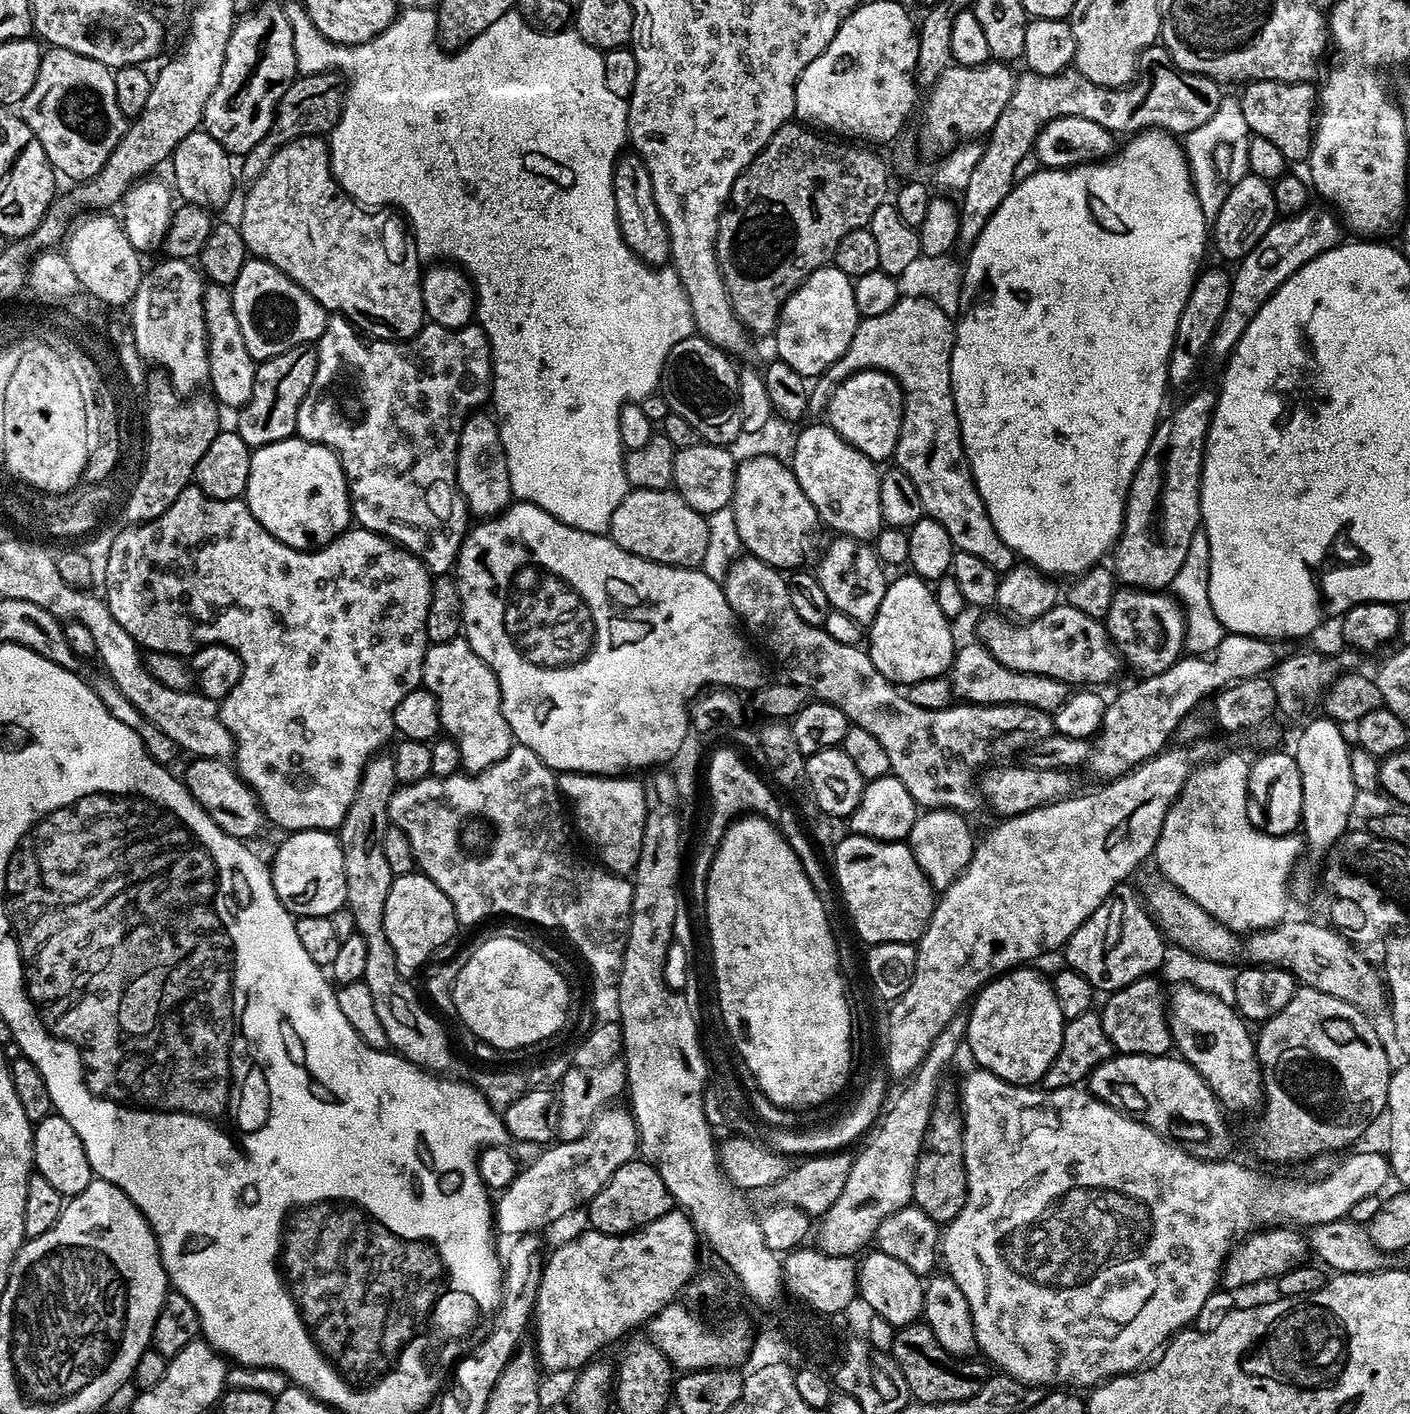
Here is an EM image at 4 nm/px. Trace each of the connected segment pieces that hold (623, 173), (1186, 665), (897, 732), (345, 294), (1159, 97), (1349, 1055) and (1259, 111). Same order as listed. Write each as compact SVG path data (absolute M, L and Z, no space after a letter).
M628 150L616 159L614 166L614 210L618 214L618 230L634 250L636 257L653 266L664 266L671 261L670 234L666 230L666 222L662 222L662 214L658 214L658 202L654 202L654 186L650 182L650 172L637 156L635 151Z
M1229 632L1224 635L1222 642L1213 652L1185 655L1177 660L1174 666L1170 666L1170 670L1166 670L1162 674L1137 679L1138 682L1133 688L1118 693L1116 701L1113 704L1111 701L1105 707L1102 726L1091 745L1086 768L1089 768L1094 775L1101 776L1099 778L1101 781L1111 782L1117 776L1126 774L1131 768L1136 768L1142 762L1146 762L1150 757L1165 751L1170 744L1168 739L1175 734L1176 727L1178 727L1178 732L1181 725L1185 723L1184 716L1198 707L1207 696L1208 699L1215 697L1217 692L1229 688L1240 680L1249 680L1255 676L1271 673L1278 663L1276 648L1277 645L1273 641L1265 640L1263 636L1247 636L1246 634Z
M744 554L736 559L724 575L722 587L726 602L730 602L736 619L753 637L756 635L760 639L759 647L764 647L784 667L784 672L788 675L785 677L791 683L808 689L813 697L819 698L825 704L838 706L838 710L846 713L855 727L870 730L870 734L878 738L879 744L886 750L886 758L890 758L891 775L897 776L902 786L910 790L921 809L953 808L961 814L969 814L968 812L975 810L976 800L978 804L978 788L974 783L978 776L976 768L984 770L997 762L1007 761L1004 759L1011 754L1012 748L1020 748L1023 744L1036 746L1053 735L1053 717L1025 704L956 702L942 710L926 710L914 706L914 702L910 702L897 685L891 684L879 672L863 647L838 642L838 638L830 638L823 626L805 622L790 602L785 573L779 568L771 568L758 558Z
M299 136L299 138L297 138L294 142L290 142L286 146L282 146L270 158L270 162L266 166L266 170L262 170L262 174L260 175L260 177L257 180L251 181L251 183L249 183L247 187L248 193L246 193L244 196L244 213L242 213L240 216L241 221L239 220L238 227L242 234L242 238L245 240L247 251L251 253L253 257L265 260L266 262L270 262L274 266L278 266L278 270L282 270L282 274L286 274L290 277L291 280L293 280L294 282L298 282L298 286L302 286L302 290L306 290L306 294L310 294L310 298L314 298L315 300L317 300L318 303L322 305L326 309L326 311L328 311L328 313L344 316L347 320L352 321L352 323L356 325L357 329L359 329L361 333L367 334L369 337L375 338L377 340L409 340L410 338L414 338L416 335L419 334L421 328L423 328L426 323L426 317L424 315L424 303L422 302L422 286L420 285L422 279L421 258L417 254L417 252L410 247L410 240L409 237L406 235L406 232L406 237L404 237L403 230L400 228L396 228L393 230L392 233L389 234L387 240L387 238L384 237L383 230L380 229L379 222L376 221L374 217L372 217L375 215L373 215L373 213L369 211L369 209L357 204L356 201L353 200L352 197L349 196L348 193L345 192L339 184L337 184L336 179L332 177L332 158L330 155L330 144L327 139L321 138L319 136Z
M1153 46L1145 50L1140 55L1140 64L1144 66L1148 64L1148 73L1145 76L1144 73L1137 75L1127 88L1098 86L1094 82L1090 82L1090 78L1086 78L1075 70L1059 72L1053 76L1043 76L1030 71L1017 75L1014 94L1010 94L1010 102L1006 102L1006 108L999 115L998 122L994 122L992 131L983 141L978 166L974 166L974 170L970 173L970 182L966 182L964 191L959 197L959 243L971 246L978 238L978 234L982 234L982 230L988 219L994 214L994 210L998 210L998 206L1002 206L1002 198L1006 198L1006 194L1010 194L1012 185L1018 179L1016 167L1027 156L1030 156L1038 134L1042 130L1042 126L1046 126L1046 122L1059 116L1073 116L1074 118L1090 118L1090 122L1098 122L1098 126L1110 130L1113 134L1121 134L1120 132L1135 134L1147 132L1149 128L1159 128L1162 132L1173 134L1187 134L1190 130L1198 130L1198 126L1202 126L1202 122L1206 122L1214 114L1214 110L1218 110L1222 99L1221 85L1210 79L1209 76L1184 72L1181 68L1176 67L1172 62L1172 55L1163 46Z
M1303 986L1297 987L1296 993L1294 994L1294 998L1290 998L1290 1002L1286 1002L1286 1006L1282 1010L1278 1010L1278 1014L1274 1014L1274 1018L1270 1018L1269 1020L1263 1021L1259 1025L1260 1028L1260 1036L1255 1037L1256 1042L1256 1057L1258 1058L1258 1062L1260 1063L1260 1082L1262 1085L1262 1089L1264 1092L1264 1099L1262 1101L1262 1111L1259 1113L1260 1116L1260 1125L1256 1128L1256 1133L1252 1136L1252 1148L1257 1152L1258 1155L1261 1156L1264 1160L1269 1160L1272 1164L1292 1164L1295 1160L1305 1160L1309 1161L1311 1158L1315 1158L1321 1156L1323 1154L1333 1154L1332 1152L1336 1151L1338 1148L1347 1149L1349 1146L1347 1144L1352 1144L1356 1139L1359 1138L1360 1135L1363 1134L1364 1131L1368 1128L1368 1120L1372 1120L1376 1115L1383 1113L1385 1109L1388 1107L1388 1087L1390 1086L1390 1078L1392 1077L1392 1073L1394 1071L1393 1065L1388 1065L1388 1052L1384 1049L1384 1044L1380 1041L1380 1036L1376 1033L1376 1028L1371 1024L1369 1017L1365 1015L1365 1013L1361 1012L1360 1009L1355 1008L1350 1002L1342 1002L1342 998L1334 998L1330 994L1322 994L1322 990L1314 990L1313 988L1305 988Z
M1253 80L1243 85L1244 93L1238 96L1242 118L1246 118L1246 126L1252 136L1267 138L1269 142L1274 142L1278 150L1282 150L1285 161L1300 160L1307 161L1312 149L1312 134L1314 131L1314 121L1318 115L1318 92L1311 83L1287 84L1277 80Z

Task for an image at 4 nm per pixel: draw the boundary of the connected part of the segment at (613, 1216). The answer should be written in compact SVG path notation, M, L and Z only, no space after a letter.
M633 1158L629 1164L623 1164L598 1190L598 1194L586 1205L588 1223L595 1231L605 1232L608 1236L623 1236L625 1232L634 1232L645 1224L662 1218L673 1211L674 1201L666 1188L666 1182L656 1173L651 1163Z

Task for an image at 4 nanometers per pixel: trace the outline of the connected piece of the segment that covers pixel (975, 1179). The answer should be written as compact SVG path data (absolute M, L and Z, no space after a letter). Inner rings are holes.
M975 1071L958 1088L958 1103L964 1118L964 1165L968 1175L968 1197L963 1210L943 1229L939 1251L942 1253L943 1267L944 1264L948 1267L945 1268L947 1275L958 1282L962 1294L966 1294L966 1302L970 1302L977 1349L981 1353L984 1351L983 1355L993 1365L996 1363L1003 1375L1011 1376L1025 1386L1045 1390L1072 1386L1068 1384L1095 1386L1114 1376L1131 1374L1145 1367L1177 1332L1187 1329L1196 1321L1206 1298L1217 1291L1221 1283L1224 1260L1233 1244L1265 1226L1276 1226L1281 1222L1315 1226L1343 1220L1350 1206L1354 1206L1361 1198L1383 1193L1384 1183L1390 1180L1388 1158L1383 1151L1349 1151L1349 1156L1341 1164L1337 1163L1332 1171L1312 1178L1316 1180L1271 1180L1244 1164L1235 1164L1232 1158L1199 1160L1187 1148L1173 1144L1164 1135L1148 1128L1128 1113L1111 1108L1083 1087L1059 1088L1050 1092L1036 1086L1008 1084L992 1072ZM1084 1268L1100 1269L1090 1273L1084 1280Z

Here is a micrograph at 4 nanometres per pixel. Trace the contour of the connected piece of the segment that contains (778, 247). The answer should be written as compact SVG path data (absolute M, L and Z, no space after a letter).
M789 122L779 128L770 138L768 145L754 157L750 166L744 169L744 173L734 182L734 186L728 195L728 203L720 214L720 225L716 235L716 257L720 263L720 273L724 279L728 297L732 300L734 314L738 314L738 318L753 337L771 337L775 333L776 323L780 320L780 307L784 305L786 297L794 290L798 290L800 283L810 274L814 274L814 270L825 267L835 257L838 242L842 242L842 238L846 234L850 234L850 230L866 228L874 210L878 210L878 206L885 203L887 197L884 195L888 192L888 168L884 165L882 157L875 156L868 149L871 147L860 146L864 148L855 148L852 145L855 143L852 142L841 142L839 139L836 139L837 141L823 140L819 136L819 134L821 135L819 131L816 131L816 133L811 132L811 130L816 131L800 122Z

